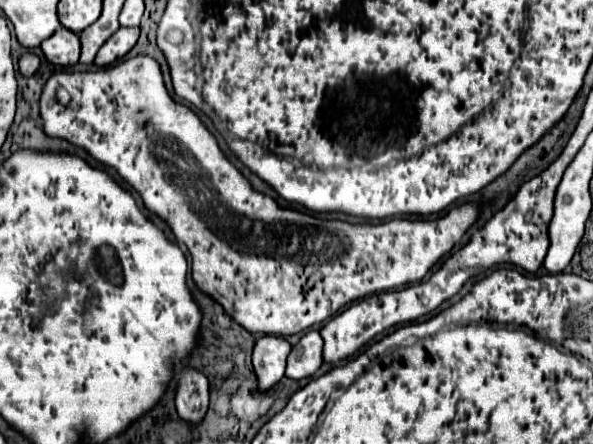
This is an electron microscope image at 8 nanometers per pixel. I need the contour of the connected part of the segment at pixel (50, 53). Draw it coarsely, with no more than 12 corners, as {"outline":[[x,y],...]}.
{"outline":[[60,27],[42,45],[52,65],[76,65],[78,35]]}

